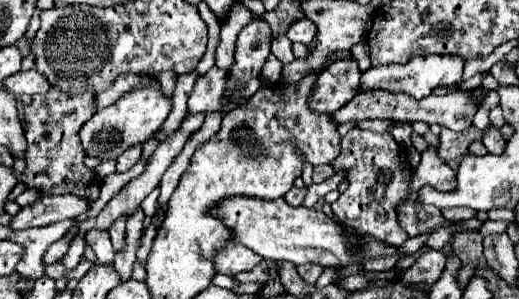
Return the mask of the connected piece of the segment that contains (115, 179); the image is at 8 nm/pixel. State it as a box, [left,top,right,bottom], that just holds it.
[74,162,146,222]

